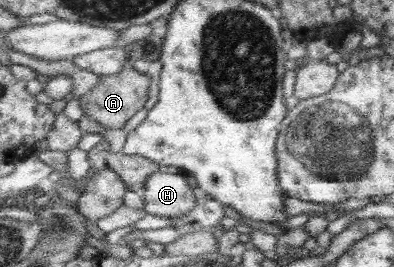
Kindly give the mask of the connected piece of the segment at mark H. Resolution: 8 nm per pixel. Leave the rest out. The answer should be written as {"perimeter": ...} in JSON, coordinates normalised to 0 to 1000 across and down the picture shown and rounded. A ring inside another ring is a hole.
{"perimeter":[[[416,633],[391,644],[371,678],[360,734],[373,798],[444,820],[495,787],[495,715],[457,644],[434,652]]]}

